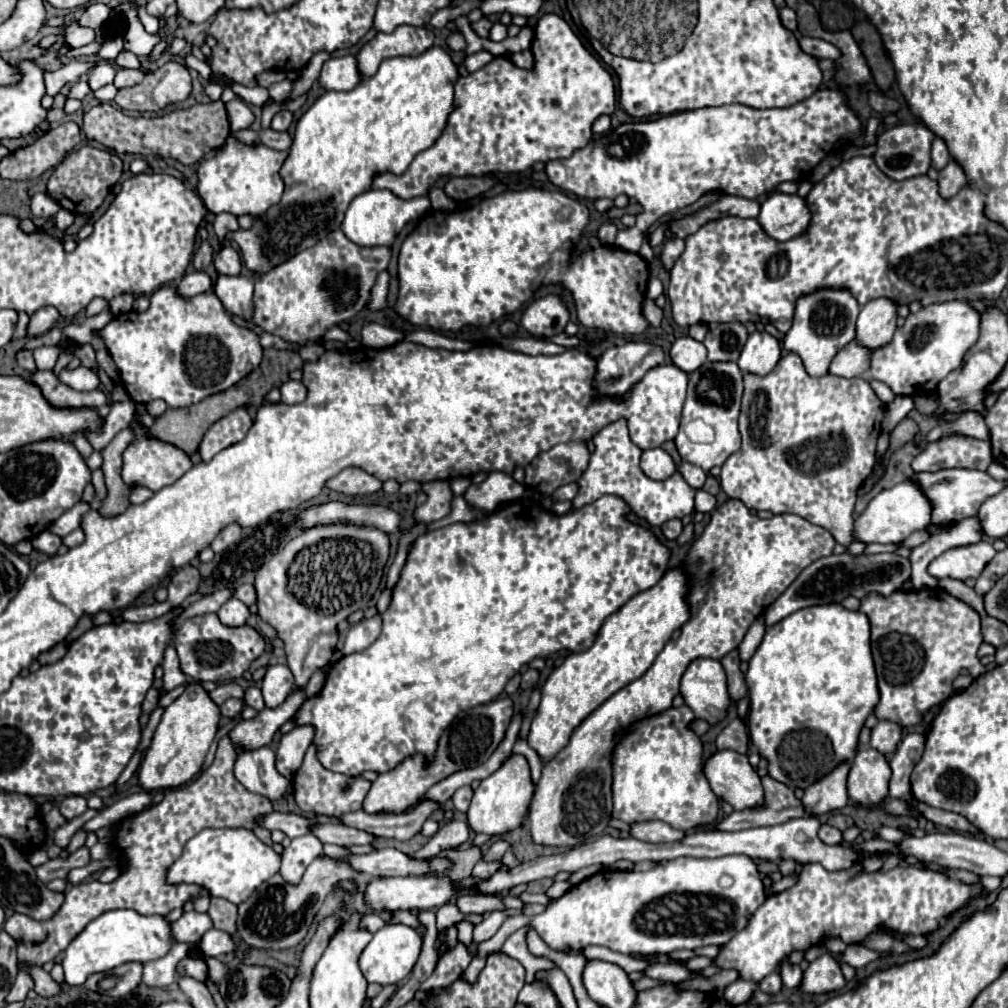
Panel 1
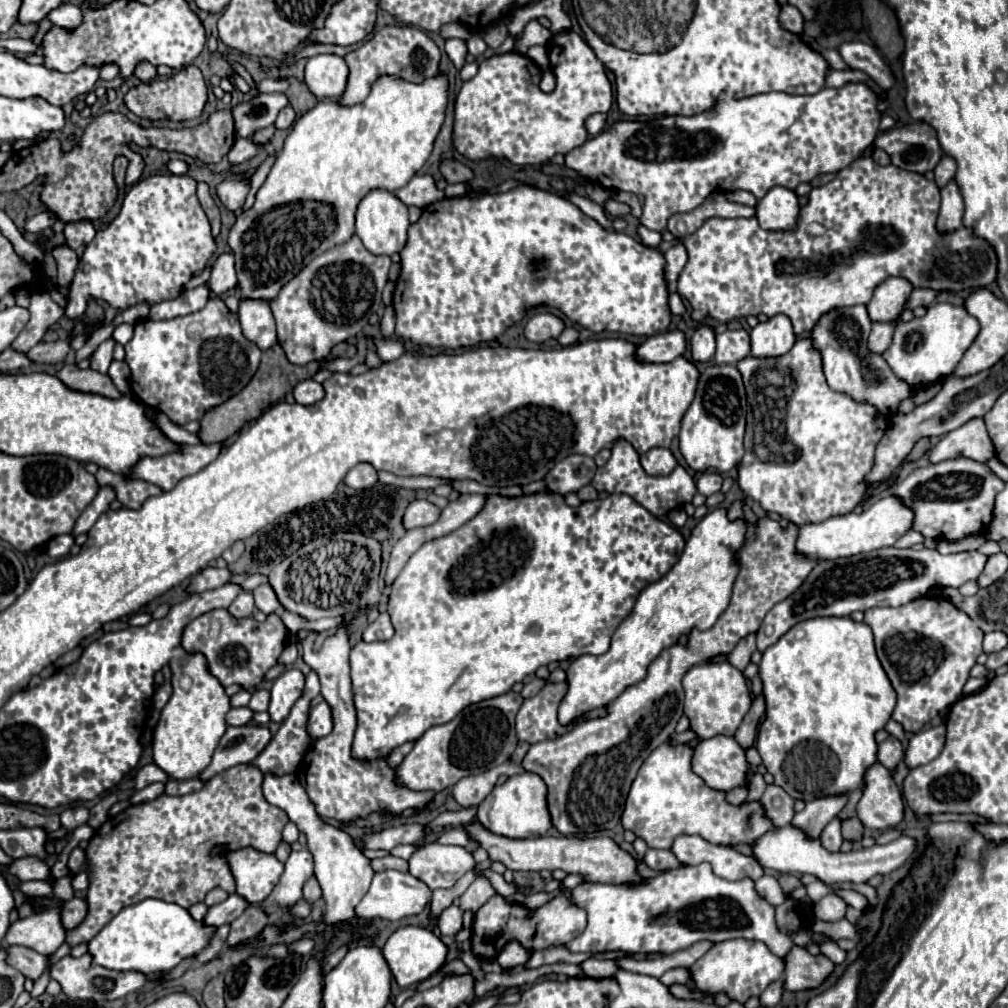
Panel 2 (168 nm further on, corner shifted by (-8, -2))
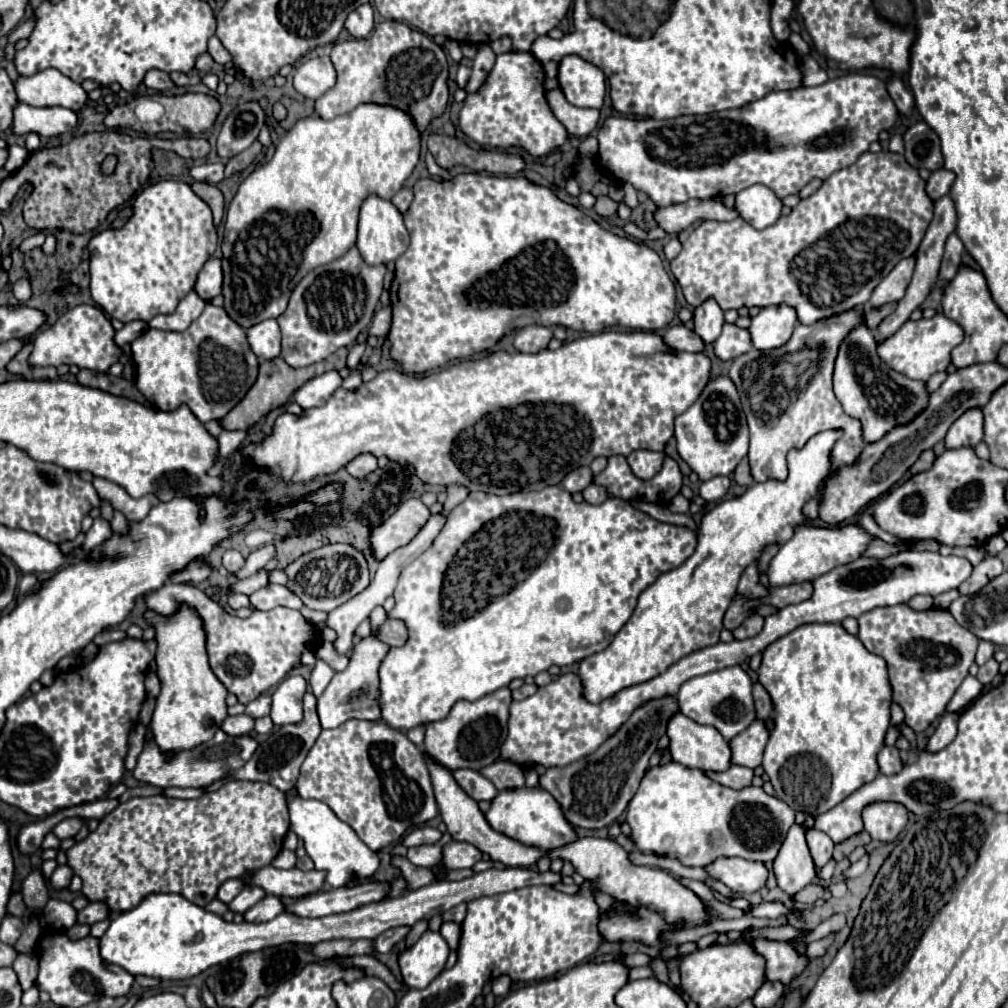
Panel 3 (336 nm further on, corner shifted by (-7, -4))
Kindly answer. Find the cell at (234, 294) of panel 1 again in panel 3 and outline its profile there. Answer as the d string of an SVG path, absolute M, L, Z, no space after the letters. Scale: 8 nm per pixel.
M266 319L246 329L248 343L260 361L280 355L280 327L276 319Z

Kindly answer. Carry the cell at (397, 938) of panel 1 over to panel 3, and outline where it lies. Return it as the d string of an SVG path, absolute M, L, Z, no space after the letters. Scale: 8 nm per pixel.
M426 931L416 945L398 953L402 979L412 989L424 989L446 965L448 945L436 931Z

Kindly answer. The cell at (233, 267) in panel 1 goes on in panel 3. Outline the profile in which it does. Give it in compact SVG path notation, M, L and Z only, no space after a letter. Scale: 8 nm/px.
M208 259L202 271L198 273L198 281L194 291L204 299L210 301L212 297L222 293L222 261L220 259Z

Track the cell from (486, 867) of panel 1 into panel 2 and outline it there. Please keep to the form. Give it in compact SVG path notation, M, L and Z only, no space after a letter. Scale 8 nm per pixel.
M477 877L469 889L459 897L459 907L463 911L477 911L491 895L495 895L495 889L485 877Z

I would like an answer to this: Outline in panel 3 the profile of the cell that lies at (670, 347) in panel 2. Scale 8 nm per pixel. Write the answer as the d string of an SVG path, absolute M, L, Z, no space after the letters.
M684 325L664 329L662 339L664 339L666 347L670 347L672 351L702 351L702 347L704 347L700 337L696 337L696 333L686 329Z

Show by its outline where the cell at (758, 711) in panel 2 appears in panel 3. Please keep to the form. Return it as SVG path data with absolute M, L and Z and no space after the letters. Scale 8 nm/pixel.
M756 683L756 685L754 685L754 691L752 691L752 695L754 695L756 719L760 719L760 721L766 721L766 719L770 717L770 713L772 713L772 701L770 701L770 695L766 693L766 689L764 689L760 683Z

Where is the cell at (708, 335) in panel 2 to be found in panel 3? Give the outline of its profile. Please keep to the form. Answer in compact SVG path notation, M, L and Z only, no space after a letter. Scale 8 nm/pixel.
M708 299L704 305L694 309L694 333L704 343L714 343L722 331L722 325L724 325L724 313L716 305L716 301Z

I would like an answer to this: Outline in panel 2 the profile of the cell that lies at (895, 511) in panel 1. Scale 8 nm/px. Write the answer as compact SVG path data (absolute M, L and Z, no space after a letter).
M893 495L879 499L863 513L847 513L837 515L821 523L807 523L797 527L797 543L795 551L799 555L805 555L807 559L815 561L827 561L827 559L841 559L851 557L857 553L867 553L881 547L891 547L903 533L911 529L913 513Z

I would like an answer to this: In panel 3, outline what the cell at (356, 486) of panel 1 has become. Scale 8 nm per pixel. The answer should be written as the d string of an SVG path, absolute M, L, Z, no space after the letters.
M362 453L360 457L356 457L356 459L352 459L348 465L346 465L346 469L348 469L348 473L352 475L352 477L356 477L356 479L364 479L364 477L368 477L372 471L376 471L376 457L372 457L370 453Z

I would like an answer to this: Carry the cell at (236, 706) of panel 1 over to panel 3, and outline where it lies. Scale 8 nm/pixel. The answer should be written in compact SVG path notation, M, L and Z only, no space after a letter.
M228 715L222 723L222 731L234 737L248 735L254 729L254 719L248 715Z

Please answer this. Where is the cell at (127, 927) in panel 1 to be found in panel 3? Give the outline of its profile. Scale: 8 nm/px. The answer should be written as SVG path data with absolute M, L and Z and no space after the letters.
M488 869L464 881L436 881L432 885L404 893L402 897L380 901L376 905L366 905L364 909L354 909L340 915L328 915L320 919L304 919L294 913L280 913L266 923L226 923L222 917L186 901L174 893L152 893L138 907L118 913L110 919L110 927L100 937L100 955L104 963L120 965L130 975L148 975L160 979L190 979L200 975L212 965L230 961L244 953L262 951L266 947L278 947L282 943L302 943L316 945L332 939L374 939L376 935L400 927L414 925L420 919L432 919L460 903L470 903L472 899L484 895L496 895L504 891L514 891L528 885L552 885L560 883L560 873L538 873L534 869Z

